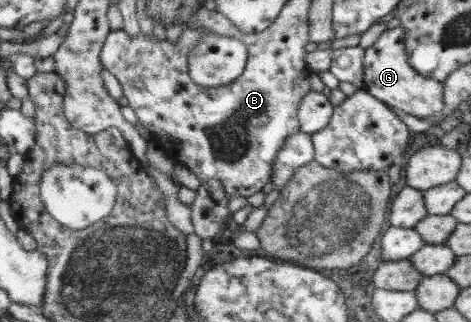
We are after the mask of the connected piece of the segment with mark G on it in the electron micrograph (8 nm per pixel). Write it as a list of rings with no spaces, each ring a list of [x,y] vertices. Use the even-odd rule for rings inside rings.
[[[402,27],[388,28],[371,47],[365,49],[362,61],[364,88],[370,95],[384,101],[396,111],[422,118],[440,115],[446,109],[443,82],[422,77],[408,65],[404,36]]]

